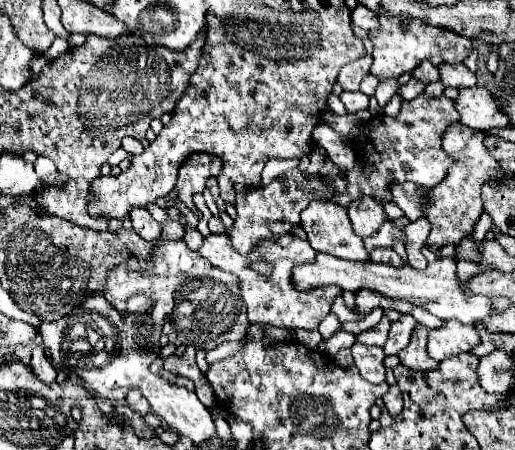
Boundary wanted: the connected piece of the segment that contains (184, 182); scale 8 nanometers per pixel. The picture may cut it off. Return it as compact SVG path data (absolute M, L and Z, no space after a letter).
M194 153L190 155L184 165L180 167L176 191L178 199L192 211L196 211L196 205L192 201L194 193L202 193L206 189L206 179L216 177L222 171L222 161L210 153Z

